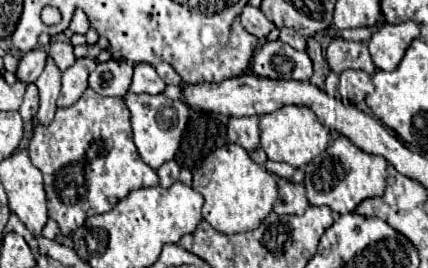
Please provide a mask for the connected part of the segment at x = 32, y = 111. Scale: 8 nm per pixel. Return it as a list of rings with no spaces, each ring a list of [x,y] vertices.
[[[28,84],[22,106],[20,106],[20,114],[24,120],[34,120],[36,112],[38,112],[38,88],[36,84]]]

